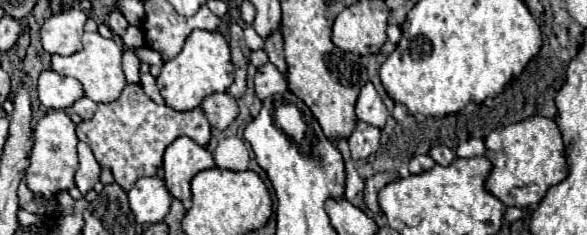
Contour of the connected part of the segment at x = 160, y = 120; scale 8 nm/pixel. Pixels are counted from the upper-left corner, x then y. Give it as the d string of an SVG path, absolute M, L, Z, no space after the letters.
M126 85L120 99L108 105L98 103L94 117L90 121L82 121L76 127L76 135L90 145L96 161L102 167L110 167L114 179L128 191L138 177L156 175L162 165L164 149L174 139L186 135L198 145L206 145L210 139L210 123L200 107L180 113L148 99L140 85Z

